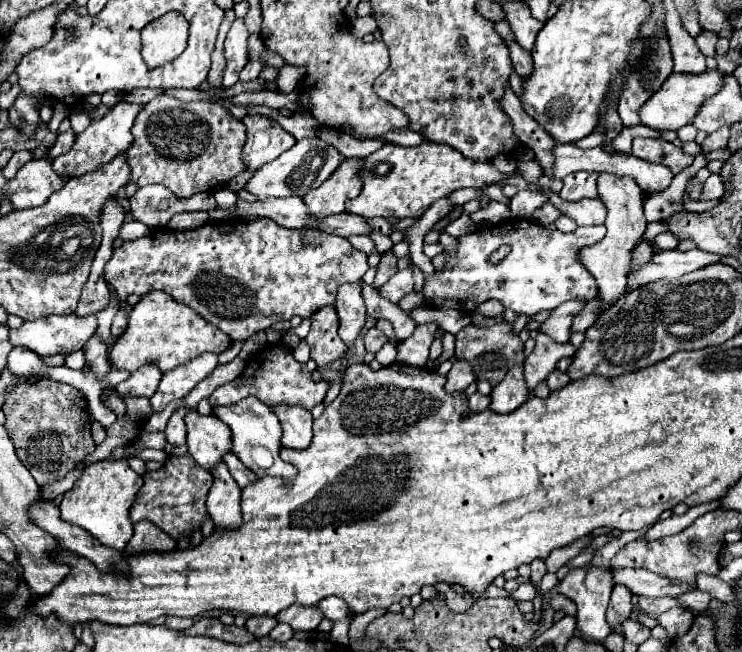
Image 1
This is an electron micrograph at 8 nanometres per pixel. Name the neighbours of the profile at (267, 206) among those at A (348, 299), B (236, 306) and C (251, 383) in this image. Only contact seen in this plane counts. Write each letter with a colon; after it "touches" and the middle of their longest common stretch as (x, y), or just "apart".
A: apart
B: touches (282, 225)
C: apart

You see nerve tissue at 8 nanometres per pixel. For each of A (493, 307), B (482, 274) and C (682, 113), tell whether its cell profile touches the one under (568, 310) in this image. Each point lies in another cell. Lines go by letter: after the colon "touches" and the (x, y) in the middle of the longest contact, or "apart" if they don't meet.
A: apart
B: touches (567, 301)
C: apart

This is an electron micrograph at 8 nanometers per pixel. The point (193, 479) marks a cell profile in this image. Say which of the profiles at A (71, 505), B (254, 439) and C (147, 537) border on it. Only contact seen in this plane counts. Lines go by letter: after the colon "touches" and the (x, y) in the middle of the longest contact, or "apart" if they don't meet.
A: touches (133, 500)
B: apart
C: touches (156, 526)

